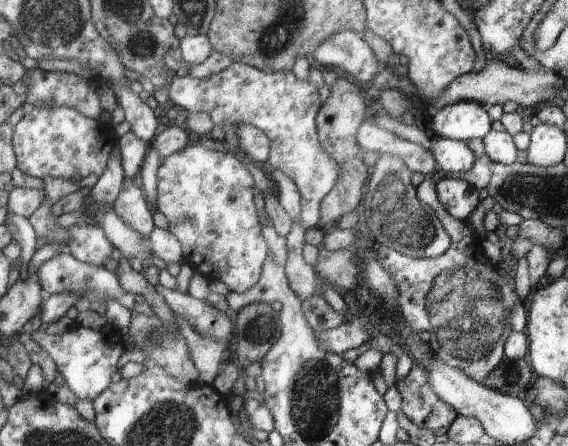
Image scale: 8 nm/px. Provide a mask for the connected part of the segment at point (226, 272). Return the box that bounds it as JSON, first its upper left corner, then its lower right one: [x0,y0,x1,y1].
[154,144,267,293]

